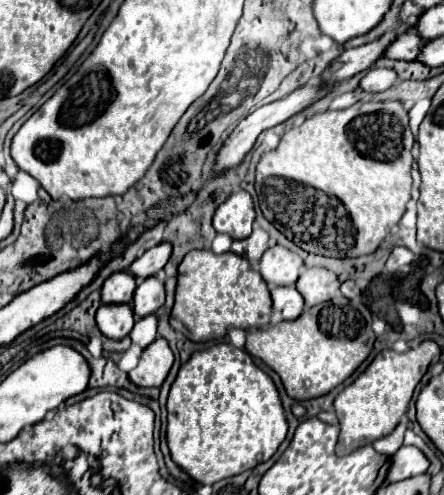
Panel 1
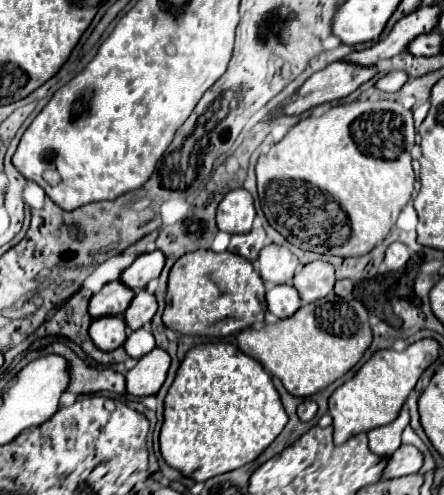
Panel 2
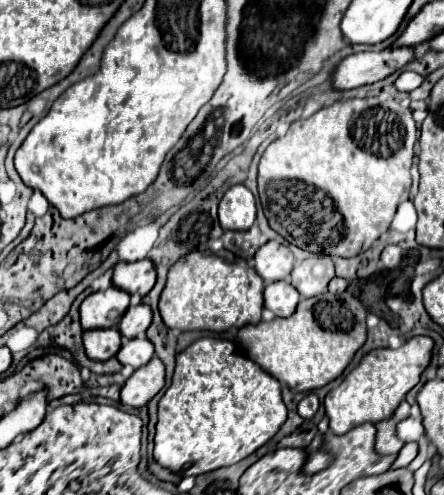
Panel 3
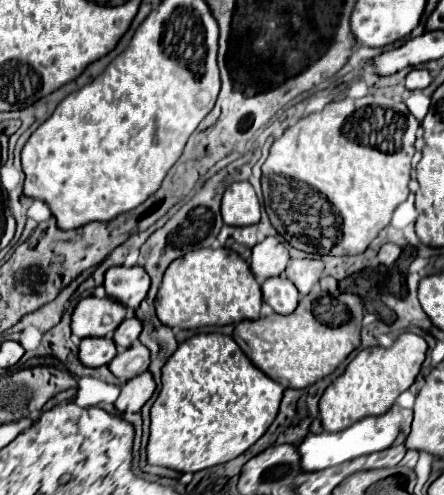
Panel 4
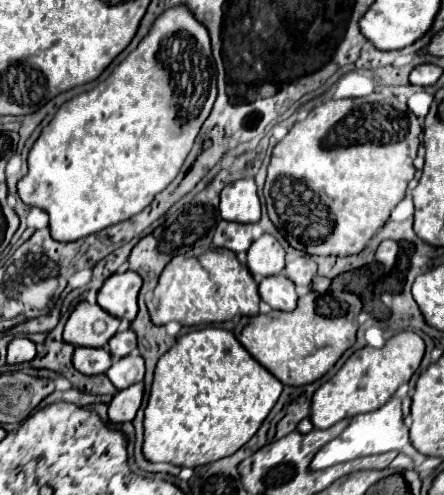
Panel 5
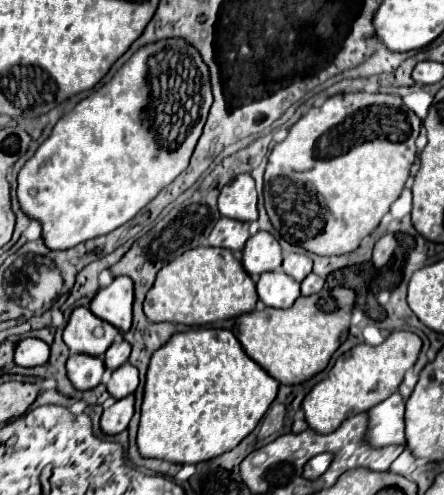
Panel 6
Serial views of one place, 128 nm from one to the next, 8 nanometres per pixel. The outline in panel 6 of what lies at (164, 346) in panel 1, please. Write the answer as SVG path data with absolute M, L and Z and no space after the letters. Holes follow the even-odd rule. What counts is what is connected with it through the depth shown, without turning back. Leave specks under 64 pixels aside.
M126 396L124 400L116 400L110 408L102 412L100 428L104 434L114 436L128 428L128 422L134 414L134 396Z

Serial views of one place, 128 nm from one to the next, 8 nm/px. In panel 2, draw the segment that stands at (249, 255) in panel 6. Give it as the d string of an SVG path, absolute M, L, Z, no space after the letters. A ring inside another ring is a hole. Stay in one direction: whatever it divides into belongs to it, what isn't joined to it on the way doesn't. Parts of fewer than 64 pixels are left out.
M280 244L264 246L256 260L256 268L266 286L290 282L296 272L296 266L298 266L298 258L286 246Z

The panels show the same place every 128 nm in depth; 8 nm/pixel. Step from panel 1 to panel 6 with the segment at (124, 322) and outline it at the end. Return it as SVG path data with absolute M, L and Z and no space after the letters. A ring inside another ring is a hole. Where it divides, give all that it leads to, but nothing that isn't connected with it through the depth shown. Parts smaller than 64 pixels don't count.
M72 354L66 362L68 380L76 390L92 390L100 384L104 374L104 360L96 356L76 356Z

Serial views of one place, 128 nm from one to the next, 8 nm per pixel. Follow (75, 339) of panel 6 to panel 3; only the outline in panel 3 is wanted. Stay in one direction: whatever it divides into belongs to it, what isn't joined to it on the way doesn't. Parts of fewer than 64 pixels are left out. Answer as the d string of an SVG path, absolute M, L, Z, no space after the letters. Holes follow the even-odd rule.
M110 286L108 290L94 292L80 304L82 330L116 328L130 304L130 294Z

